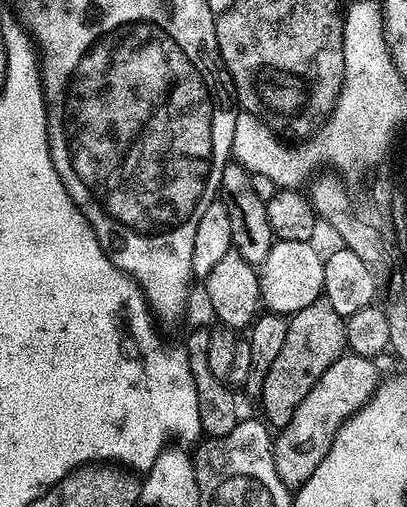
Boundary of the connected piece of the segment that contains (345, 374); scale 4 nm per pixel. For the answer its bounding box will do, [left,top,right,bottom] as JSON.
[273,354,380,490]

